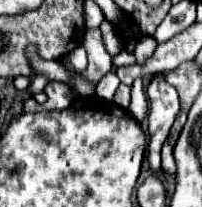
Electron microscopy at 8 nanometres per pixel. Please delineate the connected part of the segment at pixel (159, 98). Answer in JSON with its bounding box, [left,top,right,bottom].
[147,74,179,170]

